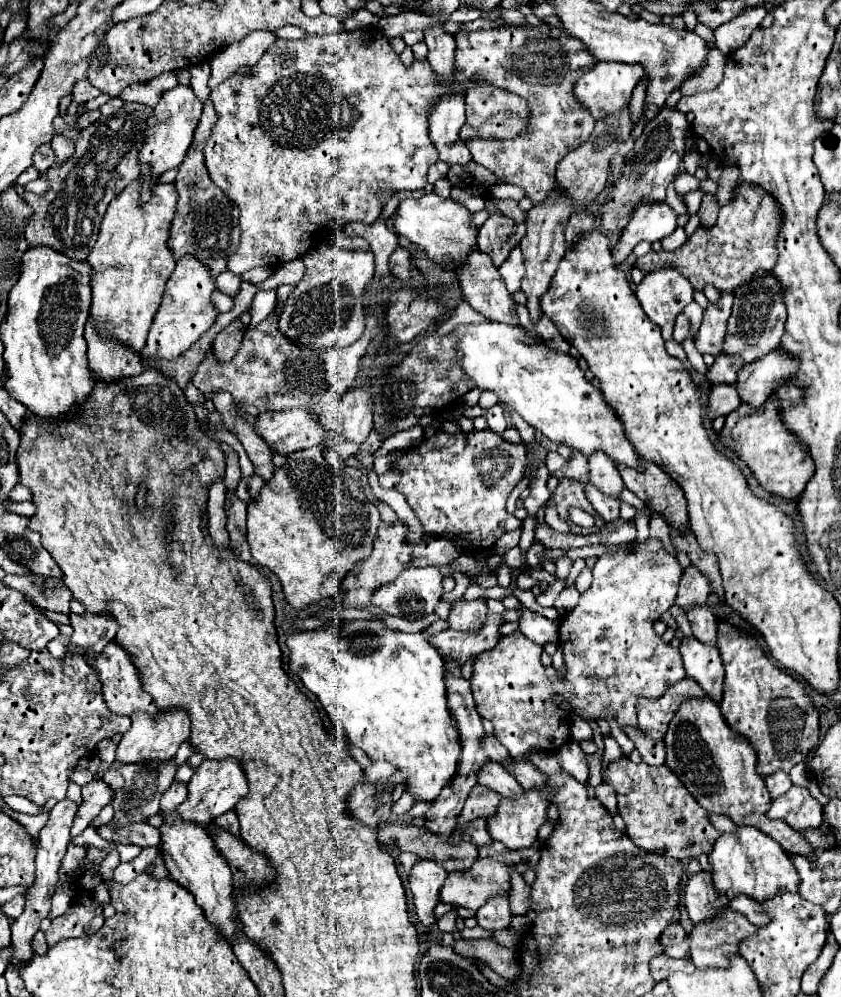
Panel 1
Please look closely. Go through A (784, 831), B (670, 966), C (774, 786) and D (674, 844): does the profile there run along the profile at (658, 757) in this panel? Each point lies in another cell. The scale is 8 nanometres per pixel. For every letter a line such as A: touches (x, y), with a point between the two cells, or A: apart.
A: touches (665, 751)
B: apart
C: apart
D: touches (653, 765)

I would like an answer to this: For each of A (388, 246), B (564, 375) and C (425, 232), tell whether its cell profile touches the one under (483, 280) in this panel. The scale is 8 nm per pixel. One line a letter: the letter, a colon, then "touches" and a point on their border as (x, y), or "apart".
A: apart
B: touches (506, 324)
C: touches (469, 254)

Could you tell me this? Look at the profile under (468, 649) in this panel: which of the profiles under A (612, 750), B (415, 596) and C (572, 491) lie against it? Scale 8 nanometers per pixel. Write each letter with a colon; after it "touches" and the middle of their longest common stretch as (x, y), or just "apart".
A: apart
B: apart
C: apart

